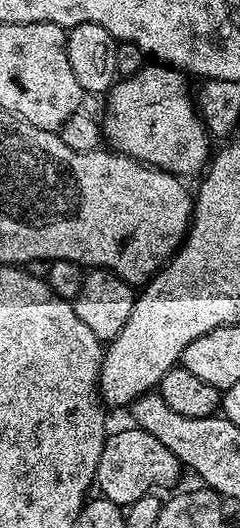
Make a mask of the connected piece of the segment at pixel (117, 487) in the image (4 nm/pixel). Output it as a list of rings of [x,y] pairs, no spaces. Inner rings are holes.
[[[134,426],[108,437],[105,450],[101,454],[96,472],[96,487],[100,488],[100,495],[119,507],[125,508],[135,503],[145,494],[150,493],[159,480],[171,479],[173,474],[167,470],[165,461],[170,461],[171,455],[167,448],[160,445],[147,431]]]

